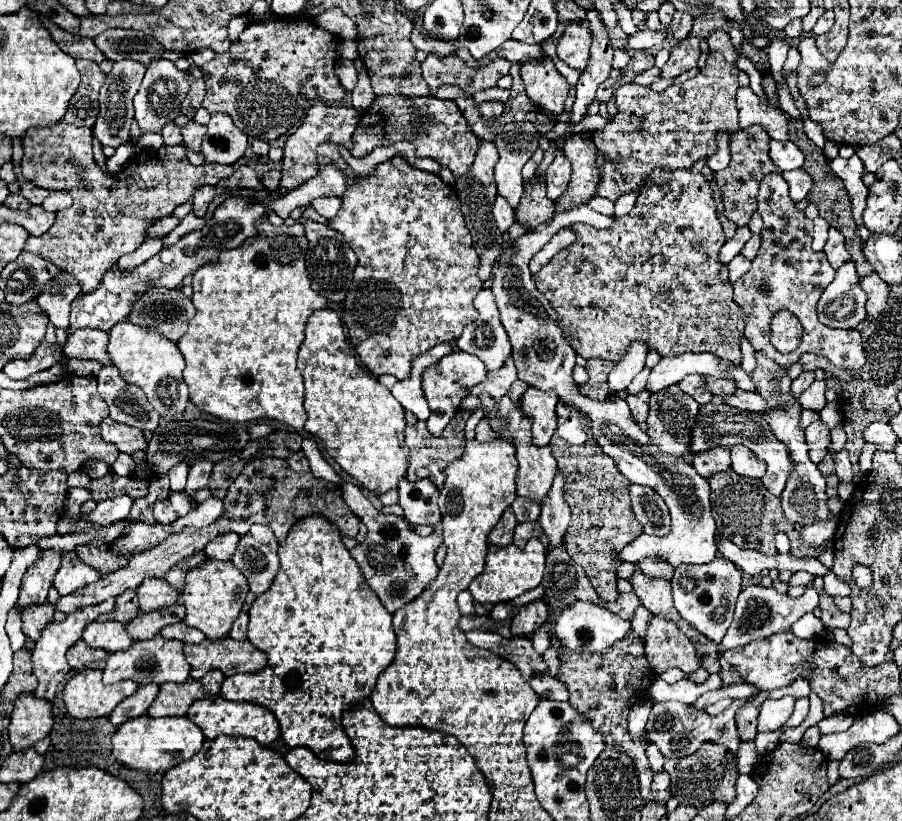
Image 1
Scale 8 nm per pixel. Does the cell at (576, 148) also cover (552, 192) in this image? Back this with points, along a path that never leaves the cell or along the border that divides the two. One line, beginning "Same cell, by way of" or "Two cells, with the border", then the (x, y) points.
Two cells, with the border (554, 201), (567, 189), (571, 175), (570, 160), (561, 152)

